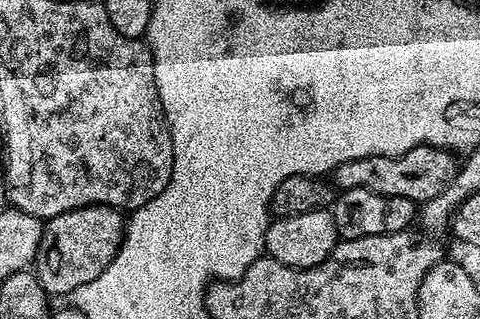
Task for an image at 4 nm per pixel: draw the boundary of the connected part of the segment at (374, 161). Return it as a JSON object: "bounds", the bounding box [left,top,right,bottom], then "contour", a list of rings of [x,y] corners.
{"bounds":[332,146,459,204],"contour":[[[417,146],[396,156],[364,156],[337,166],[332,171],[332,182],[339,191],[364,188],[380,196],[404,196],[421,204],[432,200],[432,196],[440,196],[440,192],[448,188],[448,184],[458,173],[459,163],[454,163],[450,153],[449,149],[441,146]]]}

